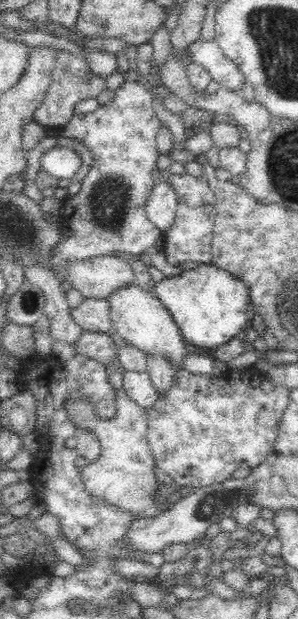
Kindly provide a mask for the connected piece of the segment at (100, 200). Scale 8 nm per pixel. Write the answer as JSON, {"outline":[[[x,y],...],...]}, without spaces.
{"outline":[[[142,79],[125,83],[115,91],[113,101],[108,105],[99,107],[89,115],[74,115],[66,126],[59,129],[58,136],[74,138],[87,146],[93,158],[93,165],[82,184],[81,191],[75,196],[68,195],[61,201],[60,218],[61,227],[67,227],[71,236],[63,236],[58,247],[53,251],[51,266],[62,272],[66,264],[74,260],[88,260],[100,256],[116,255],[118,252],[139,258],[146,252],[146,248],[154,247],[157,240],[162,239],[162,233],[155,228],[146,215],[146,204],[156,180],[151,176],[156,168],[156,160],[160,156],[157,149],[157,136],[163,123],[156,117],[152,109],[153,94]]]}

